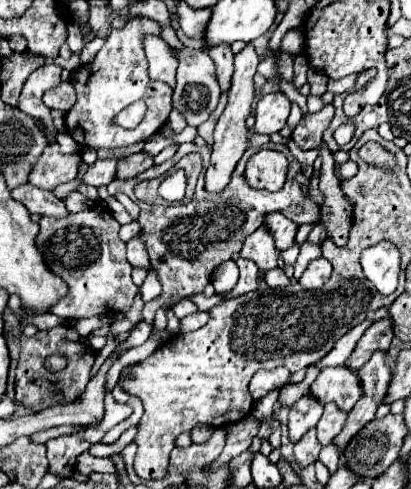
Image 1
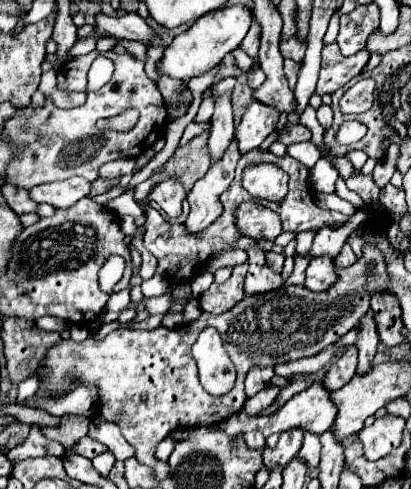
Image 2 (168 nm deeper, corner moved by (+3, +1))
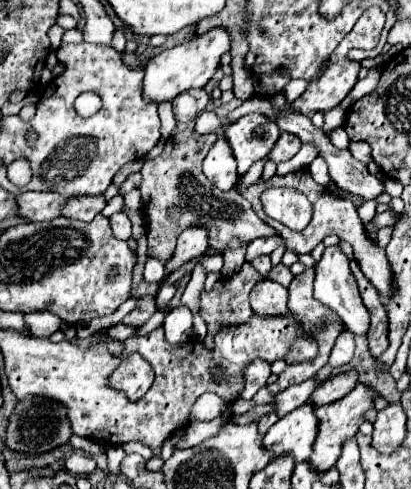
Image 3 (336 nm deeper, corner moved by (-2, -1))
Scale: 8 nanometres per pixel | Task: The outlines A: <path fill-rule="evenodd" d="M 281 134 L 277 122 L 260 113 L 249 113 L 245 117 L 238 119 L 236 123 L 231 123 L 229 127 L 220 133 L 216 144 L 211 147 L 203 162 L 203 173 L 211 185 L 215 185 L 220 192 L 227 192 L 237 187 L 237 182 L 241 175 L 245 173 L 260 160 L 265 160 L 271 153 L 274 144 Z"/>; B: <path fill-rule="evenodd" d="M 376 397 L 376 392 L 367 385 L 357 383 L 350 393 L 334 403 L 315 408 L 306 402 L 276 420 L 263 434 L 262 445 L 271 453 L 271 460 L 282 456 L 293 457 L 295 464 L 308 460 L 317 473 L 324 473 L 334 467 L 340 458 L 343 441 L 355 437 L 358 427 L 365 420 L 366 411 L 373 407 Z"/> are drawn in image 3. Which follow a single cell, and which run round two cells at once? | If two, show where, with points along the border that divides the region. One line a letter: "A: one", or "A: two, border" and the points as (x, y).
A: two, border (220, 135), (227, 141), (227, 145), (235, 159), (236, 172), (240, 176)
B: two, border (315, 408), (314, 414), (318, 422), (318, 429), (307, 459)

